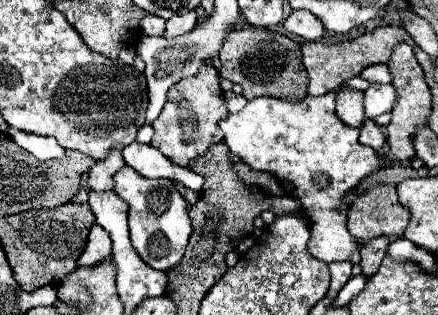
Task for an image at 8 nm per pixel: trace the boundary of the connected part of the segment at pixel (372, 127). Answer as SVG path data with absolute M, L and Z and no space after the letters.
M371 119L363 121L363 125L361 125L361 137L359 139L361 139L363 145L369 145L373 149L381 149L385 145L385 133L383 133L383 129L377 127Z

